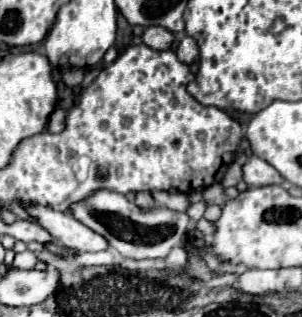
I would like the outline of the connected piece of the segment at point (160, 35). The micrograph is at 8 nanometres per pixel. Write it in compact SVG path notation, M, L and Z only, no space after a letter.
M147 27L143 33L143 43L151 49L169 49L173 39L173 33L163 27Z

